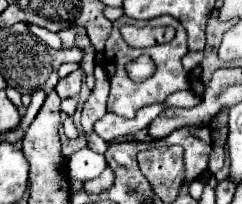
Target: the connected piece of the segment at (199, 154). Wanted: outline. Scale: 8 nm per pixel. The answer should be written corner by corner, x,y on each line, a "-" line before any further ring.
186,126
174,130
170,142
184,148
184,168
189,182
206,170
208,154
212,150
212,134
208,126

